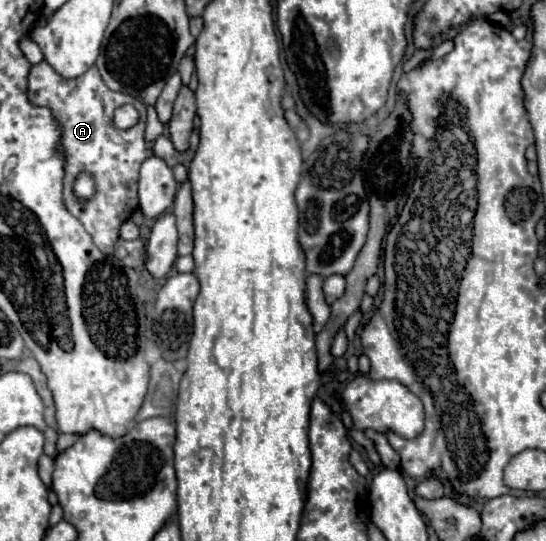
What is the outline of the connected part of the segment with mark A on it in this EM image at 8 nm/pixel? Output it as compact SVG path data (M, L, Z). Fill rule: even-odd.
M42 61L40 65L32 65L28 77L28 97L36 105L50 107L54 117L62 125L62 143L66 153L64 203L68 211L82 221L84 229L92 235L100 251L104 251L106 255L112 253L122 221L126 221L138 207L138 169L146 159L154 155L154 141L144 139L146 105L140 99L108 89L100 79L96 67L90 67L84 75L76 79L64 79L46 61ZM124 103L132 103L140 111L140 121L134 127L120 131L112 125L112 115L114 109ZM80 173L90 173L96 185L96 193L86 201L76 199L72 191L74 181Z

